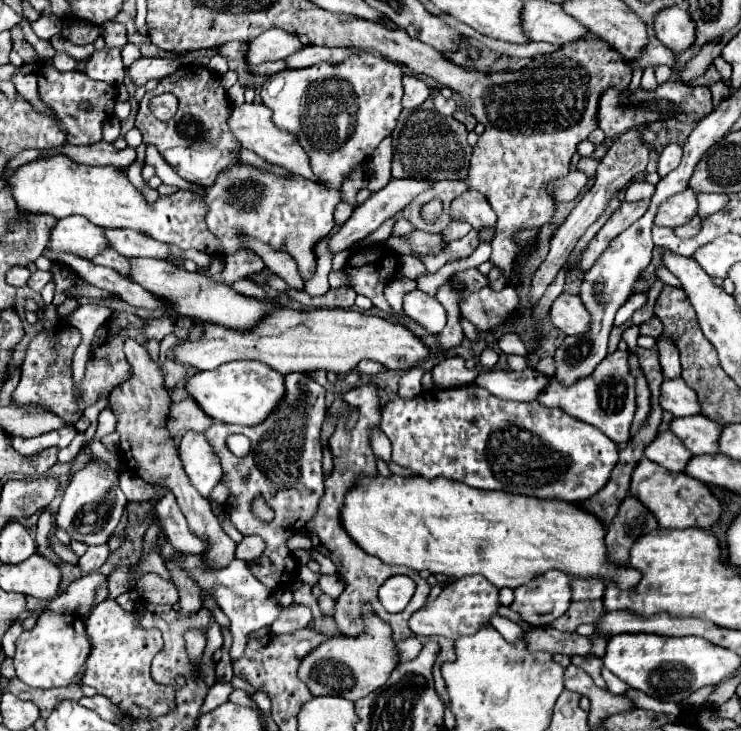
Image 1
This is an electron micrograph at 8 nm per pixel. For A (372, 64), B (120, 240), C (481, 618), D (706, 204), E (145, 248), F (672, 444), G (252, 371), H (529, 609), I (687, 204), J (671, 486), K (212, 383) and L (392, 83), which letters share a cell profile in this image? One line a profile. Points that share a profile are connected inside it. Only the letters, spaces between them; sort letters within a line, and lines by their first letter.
A L
B E
C
D
F
G K
H
I
J

